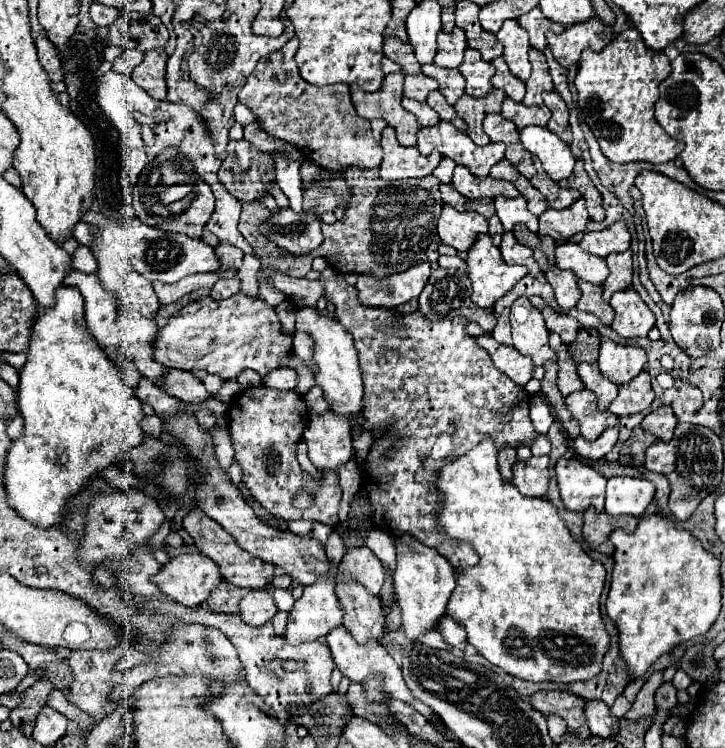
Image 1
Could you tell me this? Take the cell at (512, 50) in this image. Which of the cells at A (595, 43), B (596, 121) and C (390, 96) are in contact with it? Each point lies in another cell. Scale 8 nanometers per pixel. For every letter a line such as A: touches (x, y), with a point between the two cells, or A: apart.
A: apart
B: apart
C: apart

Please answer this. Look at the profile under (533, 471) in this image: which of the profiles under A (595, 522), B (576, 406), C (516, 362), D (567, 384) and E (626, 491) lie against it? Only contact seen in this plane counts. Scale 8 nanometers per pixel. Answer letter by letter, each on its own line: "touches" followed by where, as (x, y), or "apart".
A: apart
B: apart
C: apart
D: apart
E: apart

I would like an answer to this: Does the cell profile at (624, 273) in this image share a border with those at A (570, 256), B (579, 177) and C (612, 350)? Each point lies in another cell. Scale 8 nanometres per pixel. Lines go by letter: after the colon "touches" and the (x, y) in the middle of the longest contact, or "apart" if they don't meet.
A: touches (608, 271)
B: apart
C: apart

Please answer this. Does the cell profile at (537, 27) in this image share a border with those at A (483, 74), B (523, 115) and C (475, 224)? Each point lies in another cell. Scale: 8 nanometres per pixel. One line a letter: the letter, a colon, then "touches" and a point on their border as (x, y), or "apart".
A: apart
B: apart
C: apart

